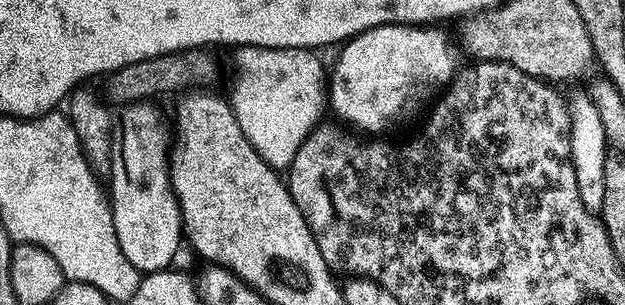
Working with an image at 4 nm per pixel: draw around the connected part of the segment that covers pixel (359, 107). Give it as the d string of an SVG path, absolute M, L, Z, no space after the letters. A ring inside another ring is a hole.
M381 24L378 28L368 28L366 32L352 37L340 49L341 57L338 58L333 72L331 68L331 83L327 88L327 100L331 108L339 115L349 118L354 129L362 128L369 132L365 134L381 134L392 125L389 124L392 120L399 119L404 112L415 111L424 100L432 101L455 75L453 56L449 53L445 38L433 28L436 27Z

